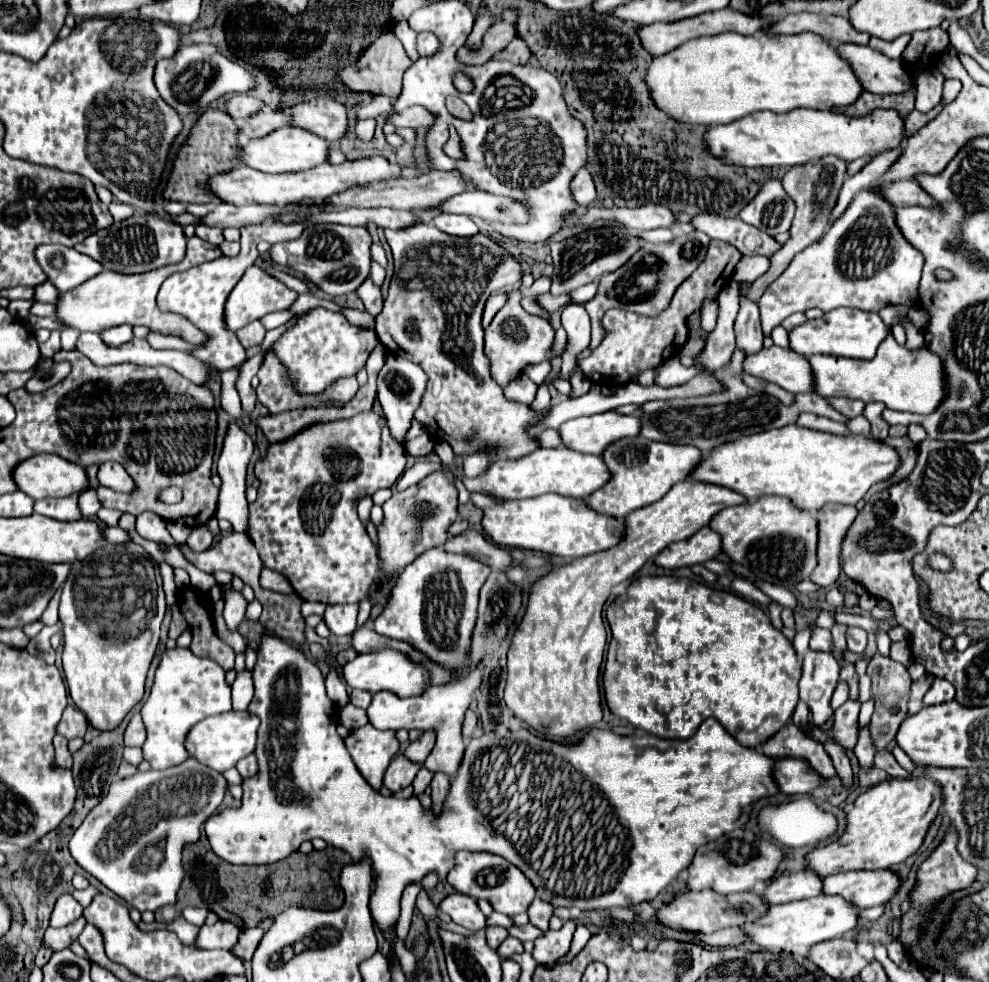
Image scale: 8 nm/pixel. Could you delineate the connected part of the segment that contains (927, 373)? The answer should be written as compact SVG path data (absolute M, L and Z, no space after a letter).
M888 335L882 341L876 357L870 361L834 357L834 355L812 355L808 357L808 361L814 371L816 393L822 397L850 397L850 399L860 399L864 403L880 401L888 409L920 413L920 415L934 413L940 401L948 397L946 393L948 387L944 385L944 363L940 361L940 357L936 357L936 353L928 351L926 347L914 351L900 347L892 335Z

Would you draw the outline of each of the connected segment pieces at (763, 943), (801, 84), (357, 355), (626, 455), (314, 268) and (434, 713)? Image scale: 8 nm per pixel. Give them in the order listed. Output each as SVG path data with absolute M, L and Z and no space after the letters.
M812 897L804 901L792 901L784 905L772 905L768 913L756 923L746 923L744 931L752 937L752 943L772 953L798 953L806 955L808 949L820 941L844 937L860 923L860 909L844 897Z
M816 33L702 37L656 57L646 73L646 83L654 103L682 123L720 125L756 111L786 113L796 107L846 107L864 93L864 87L836 47L836 41Z
M314 307L310 313L300 315L296 319L296 325L286 329L282 337L274 341L270 351L286 367L286 375L298 393L318 395L336 379L356 375L366 365L366 359L376 345L378 337L374 331L348 323L340 313L328 311L324 307Z
M630 437L612 443L604 451L604 461L612 473L612 479L602 489L590 495L588 505L604 515L626 517L632 511L662 499L674 483L690 477L702 461L702 451L692 445L656 443L648 441L646 437Z
M314 225L302 233L302 237L272 245L270 255L276 263L292 267L296 273L308 277L322 291L330 295L346 295L356 291L368 277L372 269L372 235L364 227L346 225Z
M476 667L468 677L450 683L450 685L432 685L428 689L428 693L420 695L420 697L408 697L408 699L400 699L394 693L388 691L380 691L374 695L370 707L366 709L368 713L368 721L372 727L380 729L380 731L400 731L400 729L436 729L438 739L436 739L436 747L432 749L432 755L426 757L424 767L430 773L446 773L446 775L454 775L456 769L460 767L460 761L464 757L464 741L462 741L462 721L464 721L464 713L472 701L472 693L476 691L476 687L482 681L482 669Z

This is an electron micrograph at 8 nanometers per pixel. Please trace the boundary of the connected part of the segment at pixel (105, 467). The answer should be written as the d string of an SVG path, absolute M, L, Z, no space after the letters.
M106 461L100 465L98 481L100 481L100 485L110 487L110 489L120 491L120 493L130 493L136 487L132 477L126 473L126 469L116 461Z

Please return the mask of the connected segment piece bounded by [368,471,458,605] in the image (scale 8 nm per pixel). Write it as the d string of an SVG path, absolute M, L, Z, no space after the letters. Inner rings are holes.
M444 471L432 473L424 477L420 483L396 491L384 505L384 519L378 525L378 559L380 559L380 579L378 579L378 589L370 593L368 601L372 605L386 605L390 597L390 583L396 579L400 569L410 565L420 553L432 549L432 547L442 547L448 539L448 527L456 521L458 517L458 493L452 481L444 475ZM418 505L428 505L430 513L424 517L418 517L416 507Z

